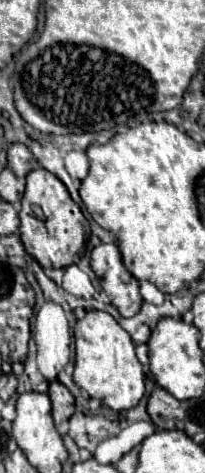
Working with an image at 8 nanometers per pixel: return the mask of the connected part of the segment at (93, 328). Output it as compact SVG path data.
M88 311L74 327L76 365L74 381L90 397L100 399L114 411L136 407L144 397L144 371L134 351L134 341L106 311Z

